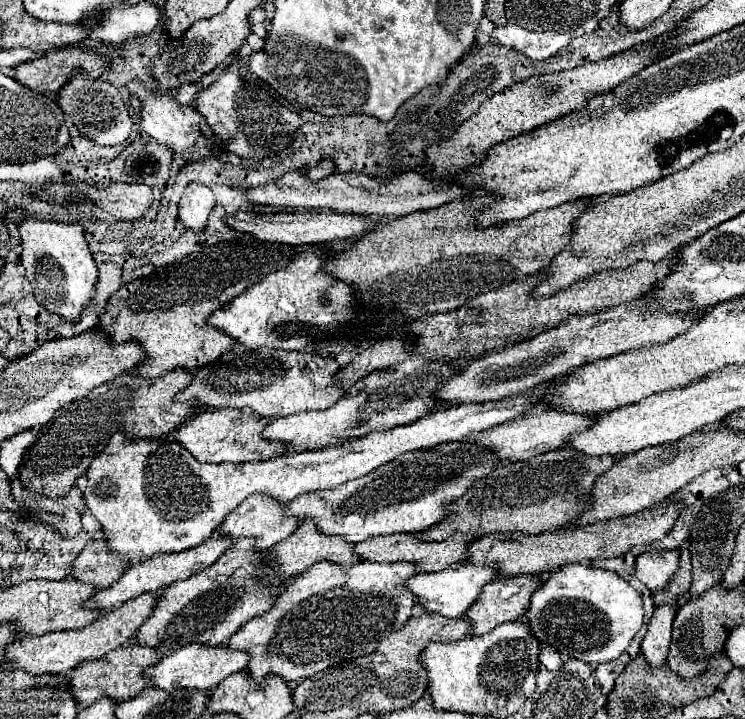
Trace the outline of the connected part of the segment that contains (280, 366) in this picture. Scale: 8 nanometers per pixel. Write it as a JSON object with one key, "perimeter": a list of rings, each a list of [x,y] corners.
{"perimeter":[[[231,348],[217,362],[195,368],[195,380],[177,394],[181,402],[197,402],[203,408],[251,408],[253,412],[273,418],[299,414],[303,410],[325,410],[345,394],[339,382],[341,366],[333,358],[321,358],[307,352],[283,350],[247,350]]]}

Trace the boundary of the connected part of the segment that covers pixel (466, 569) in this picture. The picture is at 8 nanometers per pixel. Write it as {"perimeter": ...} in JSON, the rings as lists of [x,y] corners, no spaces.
{"perimeter":[[[461,562],[459,566],[431,572],[431,574],[415,574],[413,578],[407,580],[407,588],[419,596],[421,606],[427,612],[437,612],[445,618],[461,618],[467,614],[469,606],[475,604],[475,598],[479,598],[483,586],[487,582],[493,582],[499,578],[499,570],[495,566],[473,566],[471,562]]]}

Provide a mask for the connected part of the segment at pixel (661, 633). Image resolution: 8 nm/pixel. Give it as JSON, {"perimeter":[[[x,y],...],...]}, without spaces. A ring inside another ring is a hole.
{"perimeter":[[[661,606],[661,608],[655,608],[655,614],[649,620],[647,634],[641,642],[641,654],[645,656],[651,668],[659,668],[667,662],[673,618],[675,618],[673,610],[669,606]]]}

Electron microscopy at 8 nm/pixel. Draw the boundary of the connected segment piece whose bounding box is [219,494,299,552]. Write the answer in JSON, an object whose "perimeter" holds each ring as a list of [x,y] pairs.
{"perimeter":[[[255,494],[241,502],[219,530],[231,538],[255,538],[255,548],[265,552],[275,546],[275,542],[289,538],[295,532],[295,526],[299,526],[299,522],[287,518],[283,510],[287,510],[287,502],[271,502],[271,498],[263,498],[263,494]]]}

